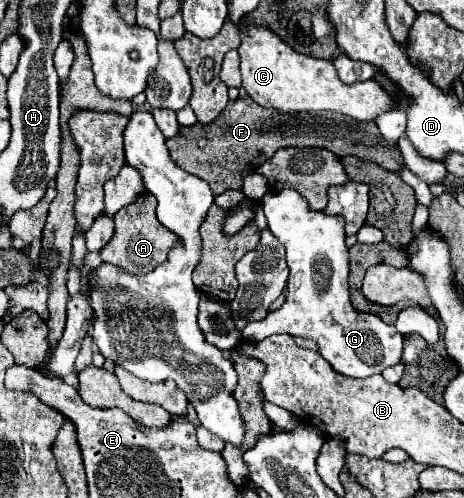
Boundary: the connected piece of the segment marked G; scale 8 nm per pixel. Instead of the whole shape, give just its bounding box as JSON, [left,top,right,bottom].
[242,189,404,379]

